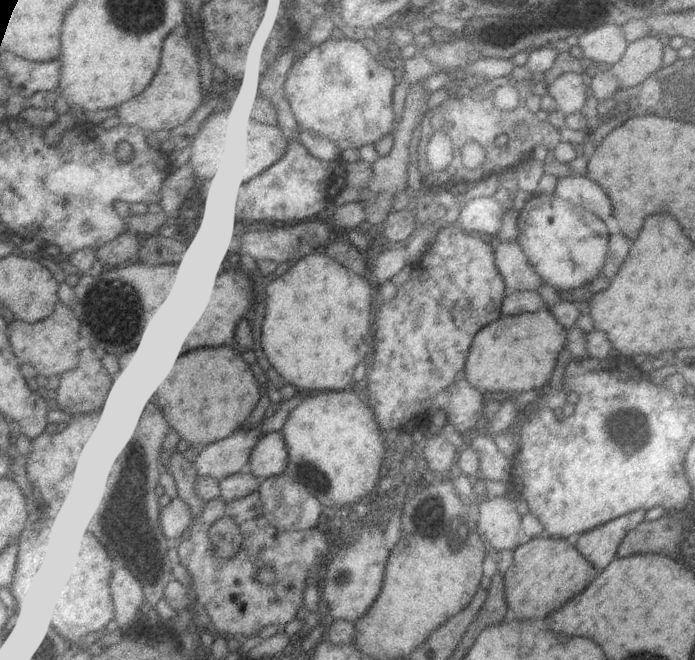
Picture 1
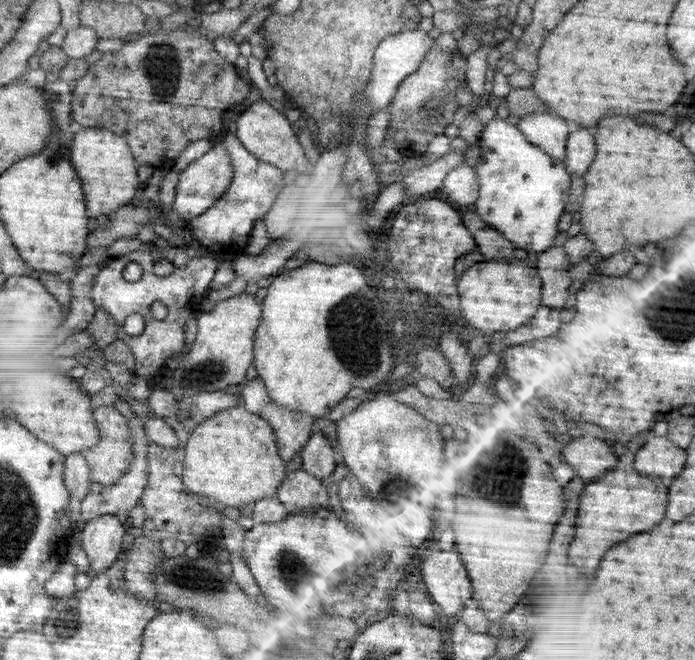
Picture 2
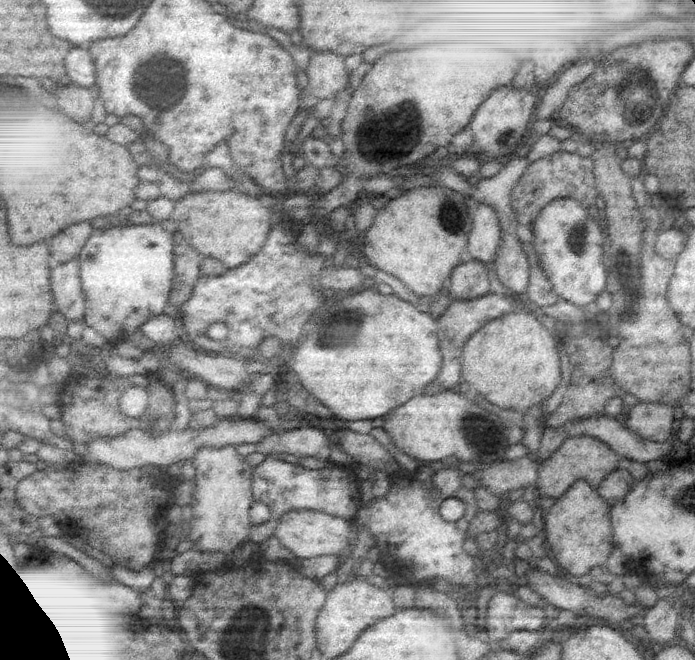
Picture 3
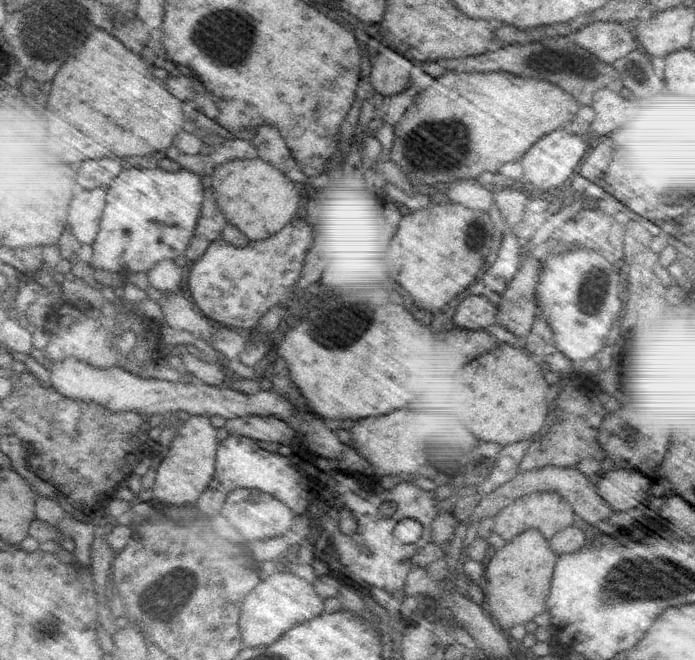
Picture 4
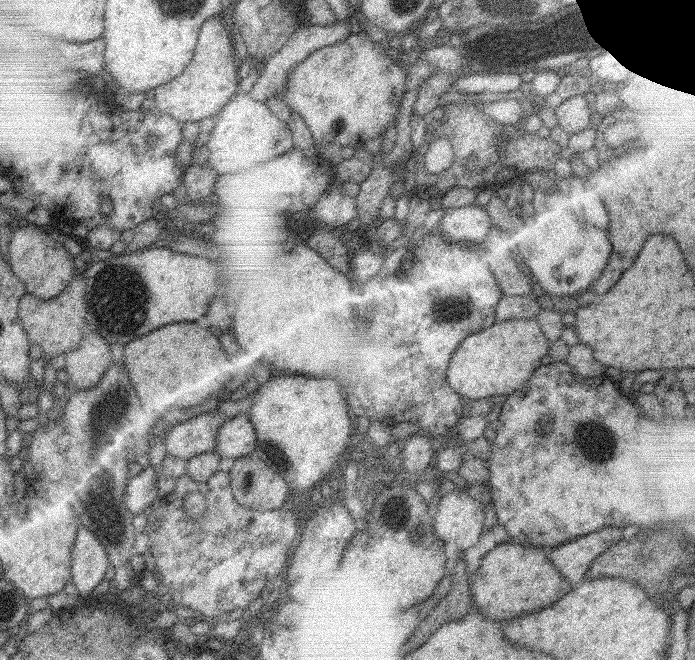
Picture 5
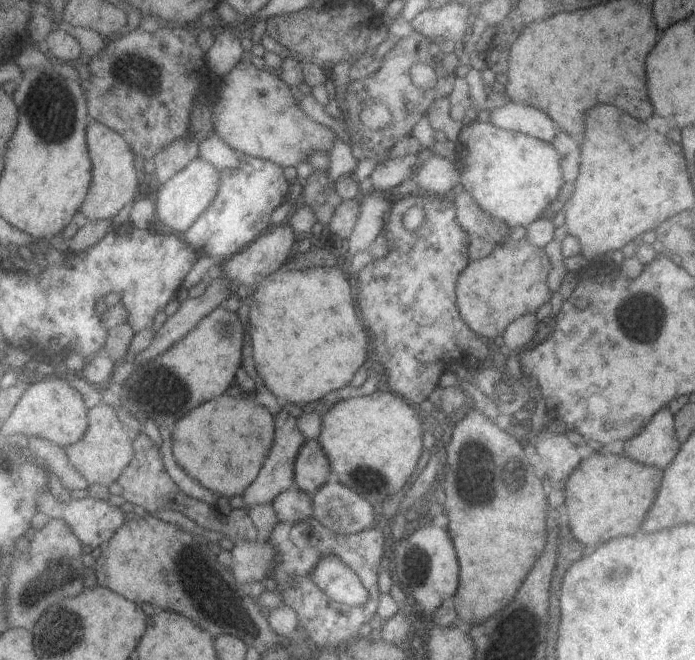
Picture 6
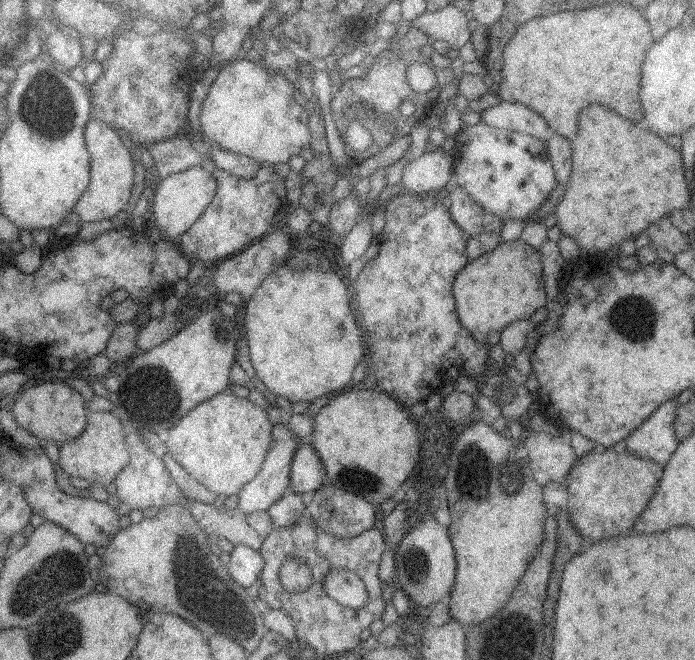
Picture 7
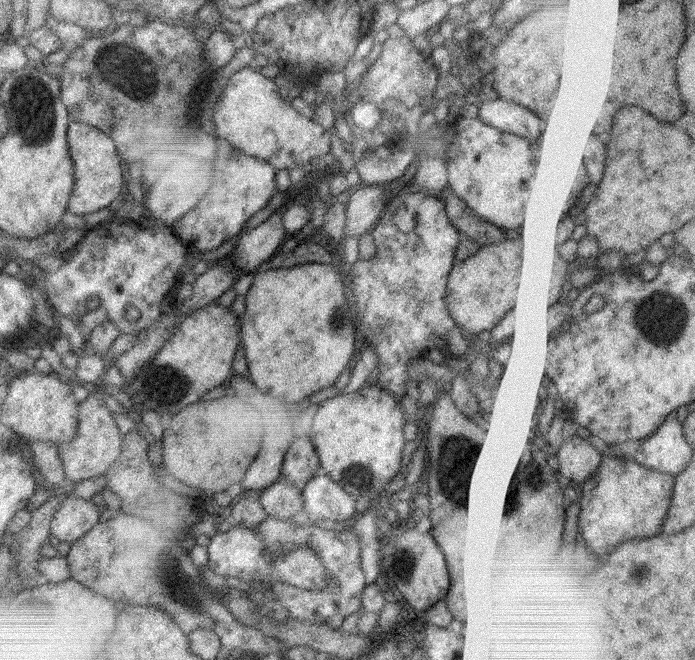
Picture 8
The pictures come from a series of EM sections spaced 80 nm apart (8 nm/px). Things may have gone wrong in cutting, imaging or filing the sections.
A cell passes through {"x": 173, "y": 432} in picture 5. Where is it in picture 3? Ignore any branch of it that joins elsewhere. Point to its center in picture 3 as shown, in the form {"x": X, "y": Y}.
{"x": 460, "y": 320}

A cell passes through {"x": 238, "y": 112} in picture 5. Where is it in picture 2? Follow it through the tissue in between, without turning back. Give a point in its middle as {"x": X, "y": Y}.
{"x": 203, "y": 182}

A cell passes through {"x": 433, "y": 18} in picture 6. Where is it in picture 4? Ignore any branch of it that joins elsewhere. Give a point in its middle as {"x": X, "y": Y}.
{"x": 14, "y": 336}

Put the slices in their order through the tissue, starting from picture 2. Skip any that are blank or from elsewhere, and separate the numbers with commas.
2, 4, 3, 8, 6, 7, 1, 5

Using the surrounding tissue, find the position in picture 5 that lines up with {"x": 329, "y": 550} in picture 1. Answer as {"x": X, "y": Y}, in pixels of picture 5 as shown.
{"x": 293, "y": 535}

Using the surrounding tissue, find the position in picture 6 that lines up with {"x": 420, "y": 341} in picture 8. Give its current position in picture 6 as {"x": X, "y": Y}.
{"x": 438, "y": 344}

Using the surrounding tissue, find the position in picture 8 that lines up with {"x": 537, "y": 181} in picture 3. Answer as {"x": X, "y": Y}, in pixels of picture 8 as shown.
{"x": 346, "y": 568}

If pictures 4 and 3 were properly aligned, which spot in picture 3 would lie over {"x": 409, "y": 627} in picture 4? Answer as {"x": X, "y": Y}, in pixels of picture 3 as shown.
{"x": 481, "y": 602}

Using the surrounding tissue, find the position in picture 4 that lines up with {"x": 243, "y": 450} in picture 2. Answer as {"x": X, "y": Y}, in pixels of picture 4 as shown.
{"x": 490, "y": 384}

